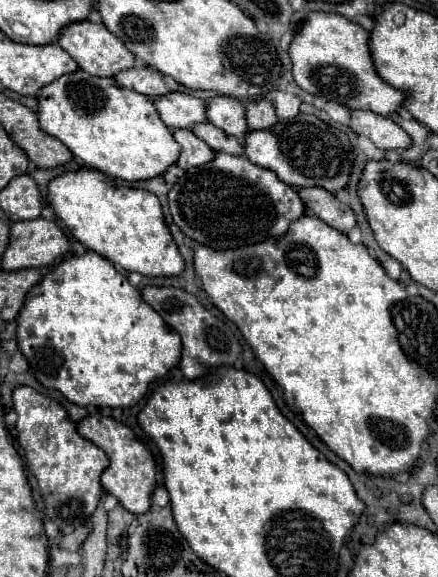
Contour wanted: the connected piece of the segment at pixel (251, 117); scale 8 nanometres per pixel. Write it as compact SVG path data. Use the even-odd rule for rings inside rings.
M252 99L246 107L248 129L266 129L278 121L274 107L266 99Z

